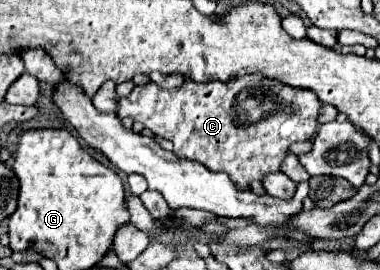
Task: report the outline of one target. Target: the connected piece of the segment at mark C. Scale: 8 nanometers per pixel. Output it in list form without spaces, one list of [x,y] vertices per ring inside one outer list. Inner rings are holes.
[[[188,77],[179,89],[161,89],[155,83],[137,85],[129,97],[119,97],[119,117],[131,117],[143,123],[155,135],[173,141],[175,155],[183,159],[201,161],[211,171],[223,171],[231,177],[237,189],[251,189],[251,181],[263,181],[267,173],[279,173],[283,159],[289,155],[289,147],[297,141],[311,141],[317,133],[317,115],[321,101],[309,89],[291,89],[273,79],[261,81],[257,93],[251,89],[251,79],[241,81],[207,81],[195,83]]]

